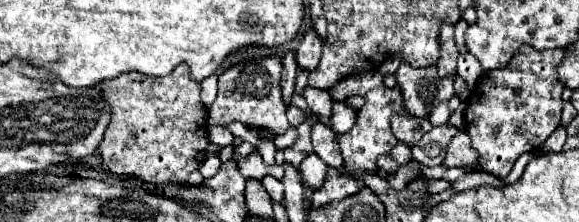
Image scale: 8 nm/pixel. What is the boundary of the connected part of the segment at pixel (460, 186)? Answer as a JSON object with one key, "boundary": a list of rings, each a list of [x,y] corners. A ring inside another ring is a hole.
{"boundary":[[[472,172],[472,174],[466,174],[462,178],[458,178],[456,182],[452,182],[452,190],[454,192],[462,192],[462,190],[468,190],[468,188],[476,188],[476,186],[504,186],[502,180],[498,180],[494,174],[488,174],[488,172]]]}

